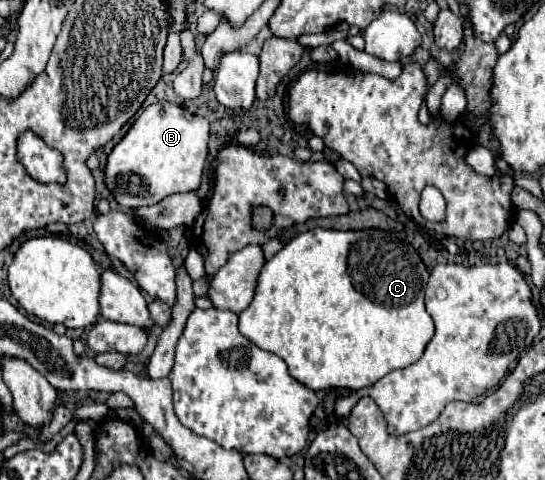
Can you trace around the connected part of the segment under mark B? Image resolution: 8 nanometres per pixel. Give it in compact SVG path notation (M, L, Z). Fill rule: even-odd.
M171 102L147 106L107 156L105 186L123 208L151 206L177 192L199 188L207 158L209 122Z

